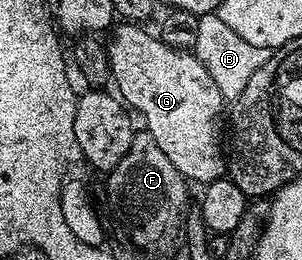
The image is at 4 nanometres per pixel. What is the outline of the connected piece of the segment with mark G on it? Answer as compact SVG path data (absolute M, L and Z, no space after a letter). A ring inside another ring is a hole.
M137 23L118 24L109 35L107 48L109 66L113 72L112 84L117 84L116 92L130 110L138 109L141 112L141 117L145 120L144 128L155 139L155 143L159 143L163 155L167 155L167 159L175 163L175 171L179 171L189 183L210 183L224 178L227 173L227 153L226 150L225 153L221 150L221 133L217 130L223 98L219 95L219 87L215 87L215 79L211 79L207 67L203 67L196 52L175 50L161 41L160 36L153 34L152 37L145 27Z

